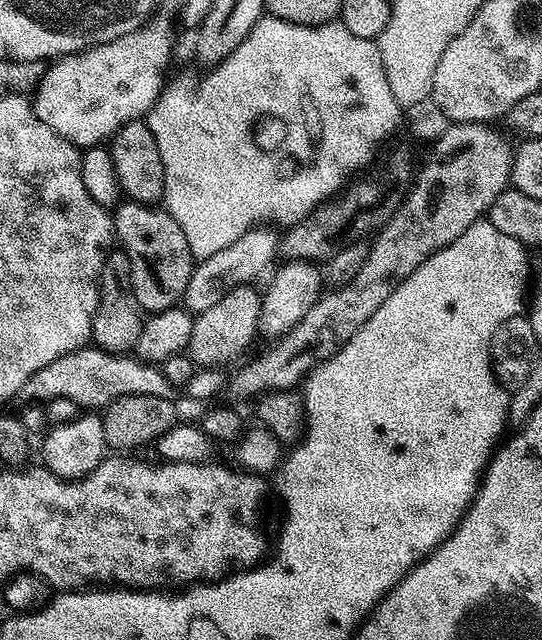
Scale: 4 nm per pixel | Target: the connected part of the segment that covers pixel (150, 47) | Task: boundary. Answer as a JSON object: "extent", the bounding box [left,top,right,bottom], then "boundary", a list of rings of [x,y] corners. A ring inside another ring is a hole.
{"extent":[33,20,171,148],"boundary":[[[151,20],[112,42],[91,46],[77,54],[68,54],[66,58],[52,61],[44,69],[43,79],[33,91],[36,116],[45,120],[57,136],[80,148],[102,147],[123,126],[146,119],[165,89],[163,73],[171,62],[171,28],[166,22]]]}

